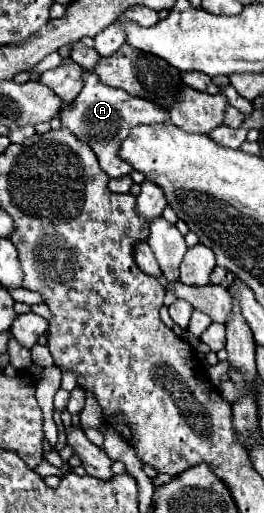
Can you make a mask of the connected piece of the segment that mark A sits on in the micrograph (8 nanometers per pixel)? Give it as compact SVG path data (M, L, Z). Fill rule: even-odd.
M85 70L83 72L83 90L77 96L77 100L73 100L69 106L65 106L59 114L61 118L61 126L67 128L71 134L75 134L81 142L87 142L89 148L95 152L99 166L111 176L111 178L119 178L129 174L133 168L119 158L119 142L115 140L101 140L101 136L127 136L131 132L133 126L139 124L161 124L169 120L167 108L161 108L159 104L145 100L145 98L137 98L127 94L125 90L115 90L107 84L101 84L101 80L97 80L97 76L93 76L93 72Z

